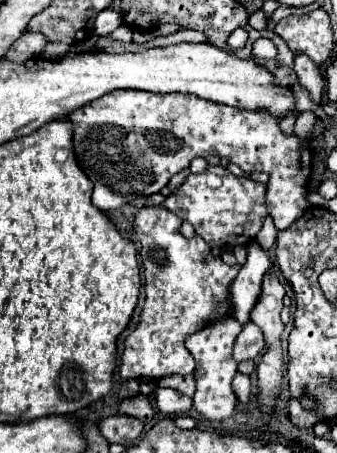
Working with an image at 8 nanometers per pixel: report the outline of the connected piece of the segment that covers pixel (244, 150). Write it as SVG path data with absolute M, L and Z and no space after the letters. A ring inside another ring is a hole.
M118 89L110 92L110 97L102 97L102 101L94 101L94 105L86 105L86 109L78 109L78 113L70 113L70 123L74 125L72 147L80 169L86 177L94 183L92 203L100 211L118 209L120 205L132 203L138 197L148 197L158 193L168 181L186 169L194 157L228 157L244 171L264 171L270 175L266 185L266 205L270 217L278 231L290 227L302 211L308 207L304 199L308 177L310 177L310 159L312 151L308 149L306 141L298 139L296 135L284 135L280 131L278 121L264 111L246 111L238 107L220 105L214 101L206 101L194 95L182 93L168 93L158 95L147 91Z

